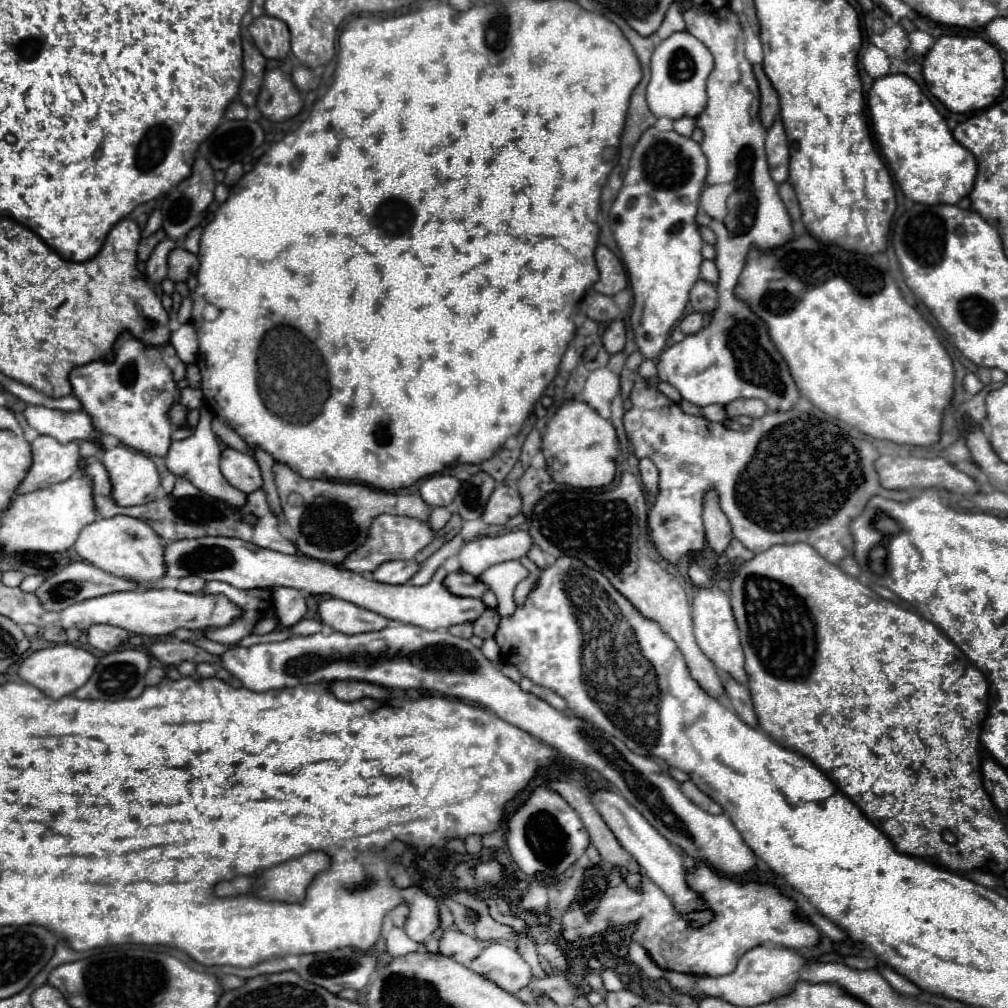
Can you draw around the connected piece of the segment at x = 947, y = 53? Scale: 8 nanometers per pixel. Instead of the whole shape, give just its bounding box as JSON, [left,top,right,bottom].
[922,36,1006,114]

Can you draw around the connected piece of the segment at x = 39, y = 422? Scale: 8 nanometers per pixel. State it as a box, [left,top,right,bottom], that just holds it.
[24,406,100,442]

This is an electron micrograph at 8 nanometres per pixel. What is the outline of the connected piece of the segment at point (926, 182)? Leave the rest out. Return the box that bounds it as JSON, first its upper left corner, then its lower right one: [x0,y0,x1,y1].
[868,74,978,204]

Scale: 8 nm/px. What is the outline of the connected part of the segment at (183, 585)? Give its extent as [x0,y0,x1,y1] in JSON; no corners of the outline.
[176,576,204,592]

